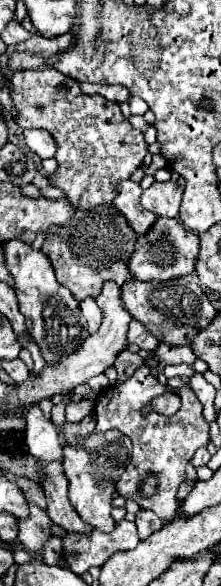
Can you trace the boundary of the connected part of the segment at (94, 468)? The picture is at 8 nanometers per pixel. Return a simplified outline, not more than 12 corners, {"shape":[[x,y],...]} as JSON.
{"shape":[[110,429],[66,443],[62,467],[72,507],[114,531],[116,481],[130,439]]}

